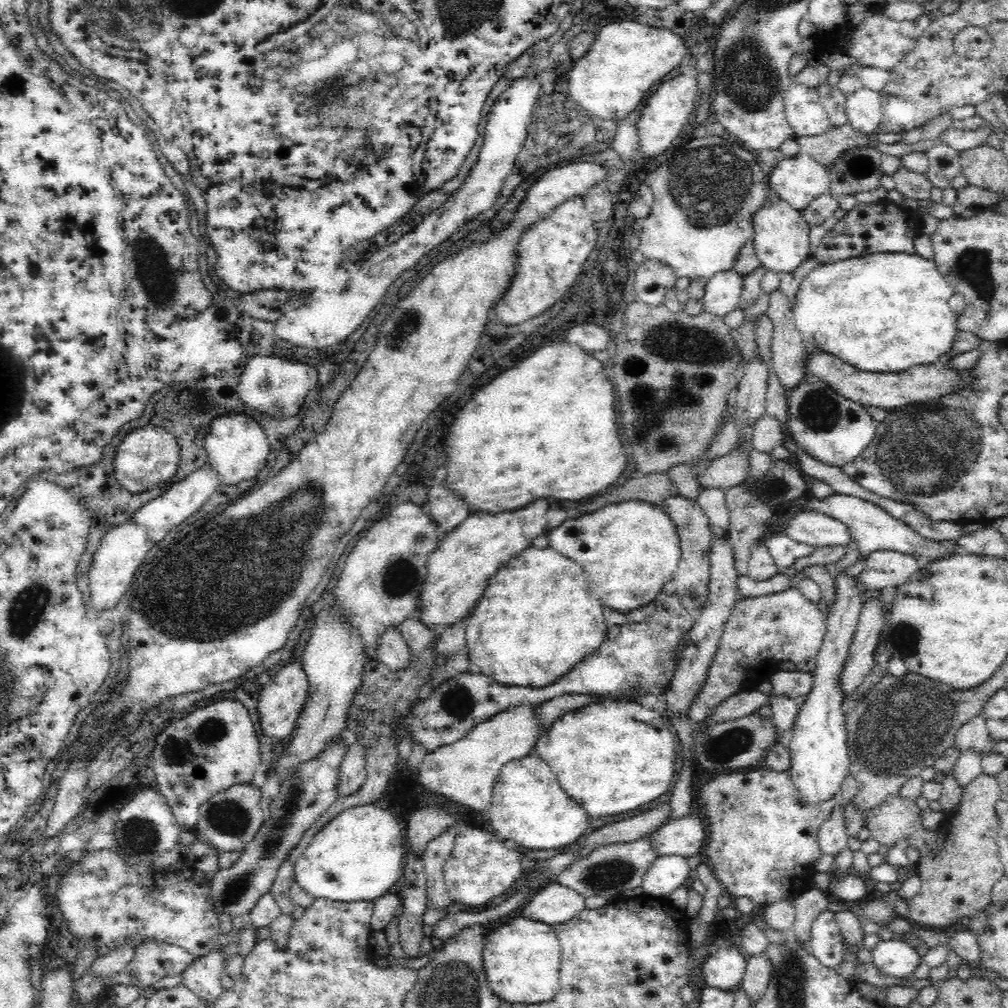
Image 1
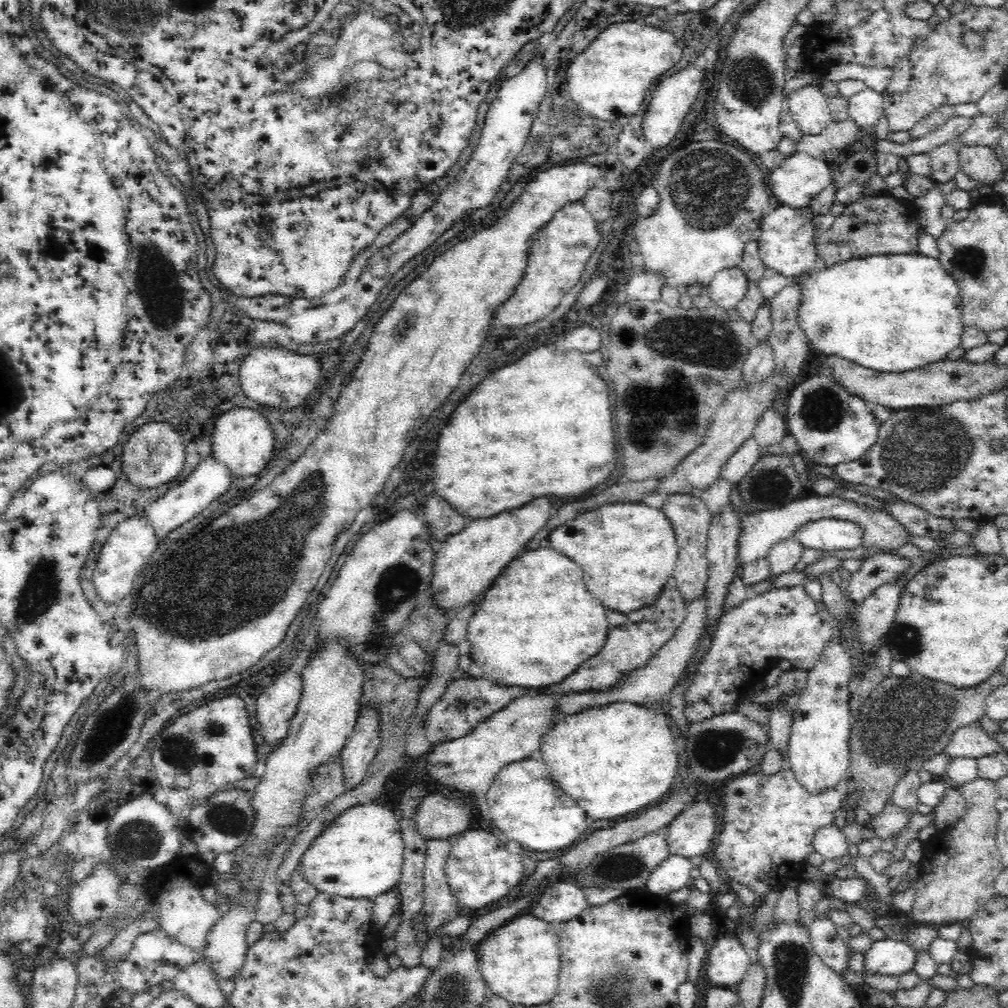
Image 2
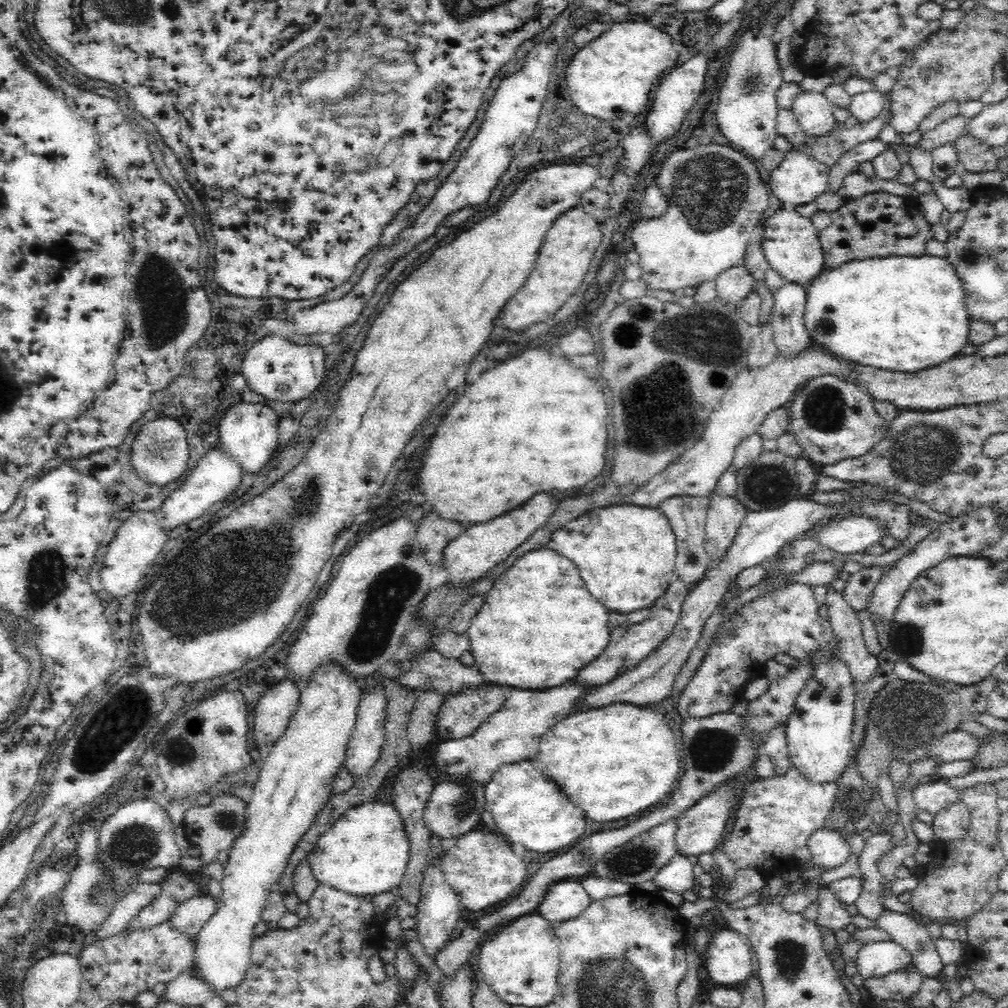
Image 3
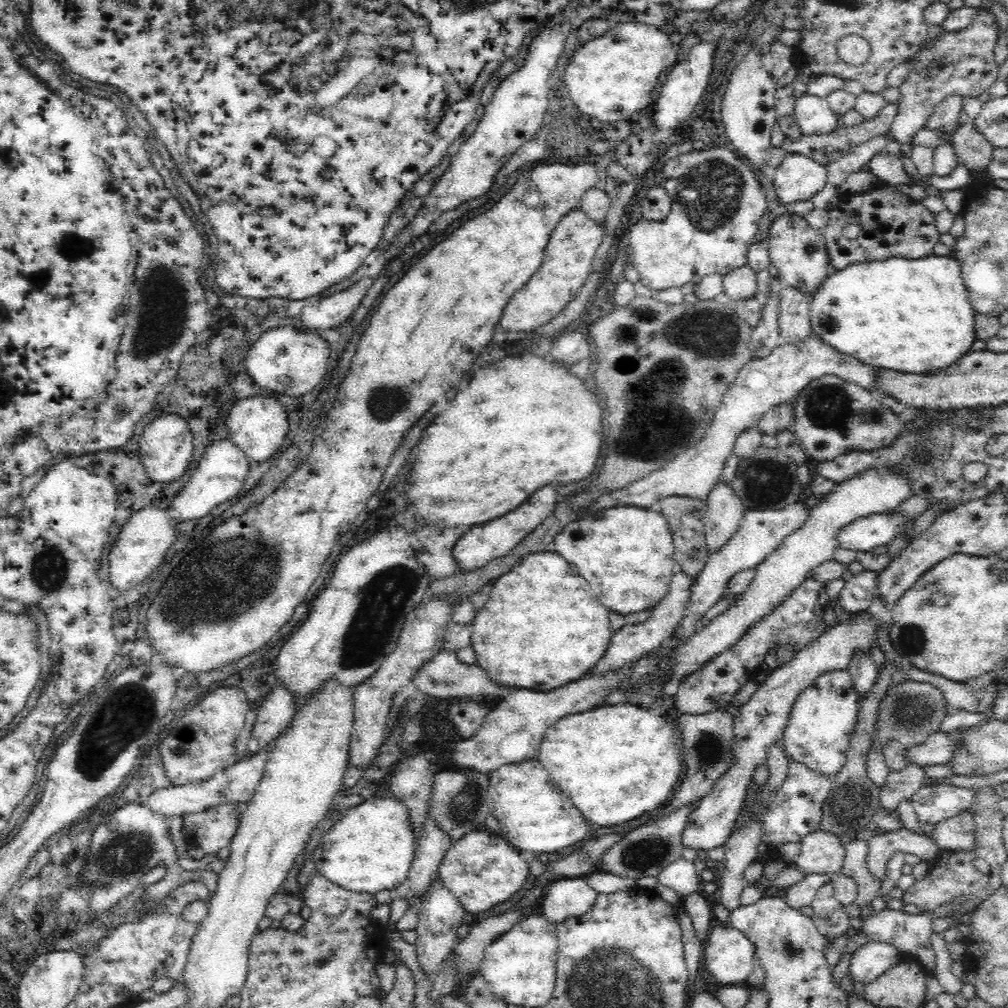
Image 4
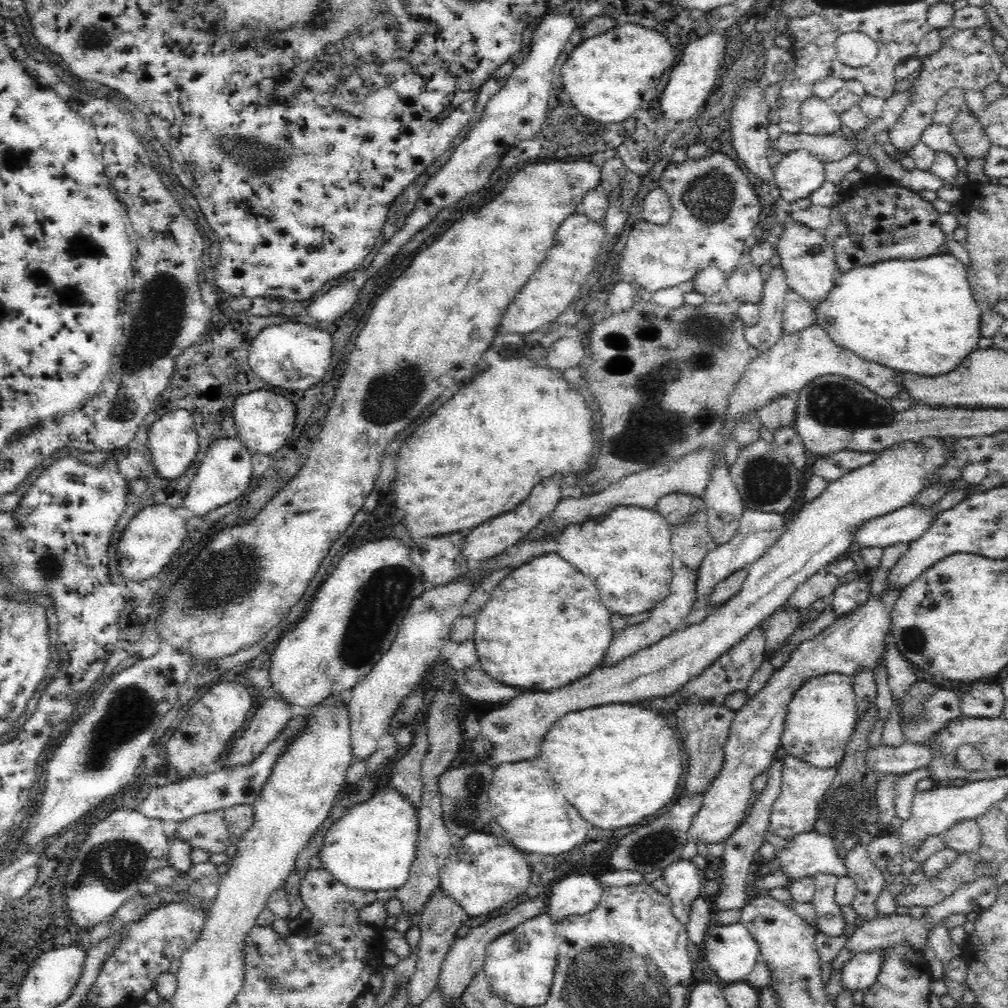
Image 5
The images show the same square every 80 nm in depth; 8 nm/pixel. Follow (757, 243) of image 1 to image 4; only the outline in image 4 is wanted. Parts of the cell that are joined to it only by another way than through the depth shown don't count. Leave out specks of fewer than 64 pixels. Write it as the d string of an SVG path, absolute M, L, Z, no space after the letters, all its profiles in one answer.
M786 212L771 222L768 230L770 262L777 268L777 274L784 284L812 297L835 270L830 264L828 247L822 231L813 229L808 222L794 212Z

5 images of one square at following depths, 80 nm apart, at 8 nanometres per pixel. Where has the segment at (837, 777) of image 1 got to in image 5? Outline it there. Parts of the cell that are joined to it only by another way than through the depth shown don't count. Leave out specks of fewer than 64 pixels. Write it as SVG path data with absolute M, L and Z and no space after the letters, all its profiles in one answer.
M824 673L808 677L792 694L787 704L787 713L782 727L781 746L788 755L792 755L814 767L828 768L840 764L843 760L846 744L851 739L857 725L857 708L853 680L836 673Z

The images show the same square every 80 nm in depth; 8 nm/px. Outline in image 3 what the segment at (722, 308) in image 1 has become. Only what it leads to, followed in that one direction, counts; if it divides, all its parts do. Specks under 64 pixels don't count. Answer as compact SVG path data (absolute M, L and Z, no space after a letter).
M735 266L721 272L716 280L716 291L718 297L735 306L741 300L744 300L753 289L756 289L756 280L748 272L748 269L742 266Z

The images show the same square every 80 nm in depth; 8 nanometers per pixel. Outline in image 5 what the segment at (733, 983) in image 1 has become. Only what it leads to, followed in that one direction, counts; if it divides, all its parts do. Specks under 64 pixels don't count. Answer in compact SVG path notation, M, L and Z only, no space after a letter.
M740 921L718 925L705 937L706 958L720 980L745 981L761 958L758 942Z

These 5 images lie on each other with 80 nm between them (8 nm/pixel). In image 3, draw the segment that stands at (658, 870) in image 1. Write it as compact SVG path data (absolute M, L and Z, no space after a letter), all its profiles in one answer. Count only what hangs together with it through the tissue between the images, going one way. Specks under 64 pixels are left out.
M674 856L673 860L658 872L653 883L659 890L673 891L679 895L696 890L697 880L693 874L693 866L687 856Z

